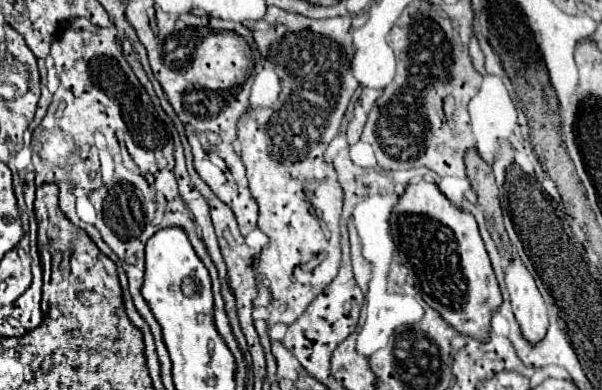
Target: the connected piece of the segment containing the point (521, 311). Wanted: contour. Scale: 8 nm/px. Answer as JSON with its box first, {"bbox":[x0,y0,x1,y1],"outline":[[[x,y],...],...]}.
{"bbox":[505,255,549,345],"outline":[[[517,255],[513,257],[513,261],[509,263],[509,267],[505,271],[505,281],[507,281],[513,313],[519,323],[523,339],[527,339],[527,343],[531,343],[531,345],[541,343],[541,339],[545,337],[547,327],[549,327],[547,307],[543,303],[543,297],[533,281],[533,277],[523,267],[523,263],[519,261]]]}

